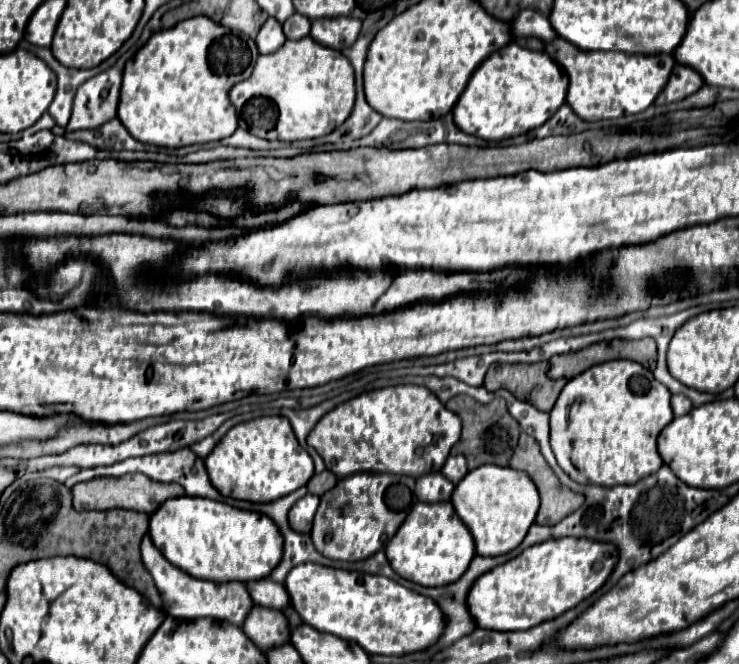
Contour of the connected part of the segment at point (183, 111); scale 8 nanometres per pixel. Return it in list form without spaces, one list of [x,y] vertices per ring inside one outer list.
[[[210,17],[184,19],[170,29],[154,33],[150,41],[126,63],[118,119],[136,141],[156,147],[184,147],[230,137],[238,127],[238,113],[228,99],[228,91],[252,75],[256,57],[258,53],[248,51],[248,45],[238,35]]]

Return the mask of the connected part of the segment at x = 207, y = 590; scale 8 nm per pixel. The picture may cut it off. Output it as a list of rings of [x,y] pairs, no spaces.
[[[144,535],[144,539],[142,539],[142,563],[150,571],[150,575],[154,577],[154,583],[156,583],[160,597],[162,597],[162,609],[170,617],[176,617],[176,619],[212,617],[212,619],[228,621],[228,623],[240,627],[244,617],[248,615],[248,611],[254,605],[248,595],[246,585],[240,581],[232,581],[232,585],[228,585],[228,583],[216,583],[216,581],[188,577],[188,573],[176,569],[170,561],[166,561],[166,557],[152,545],[148,535]]]

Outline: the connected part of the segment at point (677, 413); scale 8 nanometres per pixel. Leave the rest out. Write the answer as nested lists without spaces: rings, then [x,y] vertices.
[[[672,395],[672,409],[674,409],[674,417],[682,417],[684,413],[690,413],[692,409],[692,403],[688,397],[684,395]]]

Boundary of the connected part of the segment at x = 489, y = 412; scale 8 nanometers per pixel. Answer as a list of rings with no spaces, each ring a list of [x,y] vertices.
[[[456,395],[446,403],[446,409],[450,409],[452,413],[456,413],[462,419],[462,437],[454,445],[452,455],[462,453],[468,459],[468,469],[476,469],[484,463],[494,463],[494,465],[500,465],[500,467],[508,465],[508,459],[512,457],[514,447],[518,445],[520,425],[508,413],[506,401],[502,397],[496,397],[488,405],[482,405],[468,395]]]

